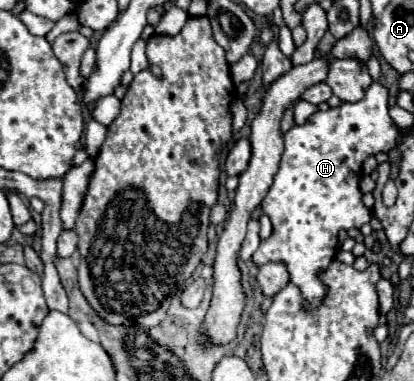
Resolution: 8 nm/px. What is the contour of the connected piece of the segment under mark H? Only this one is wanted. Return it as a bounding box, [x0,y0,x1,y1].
[252,83,398,307]

